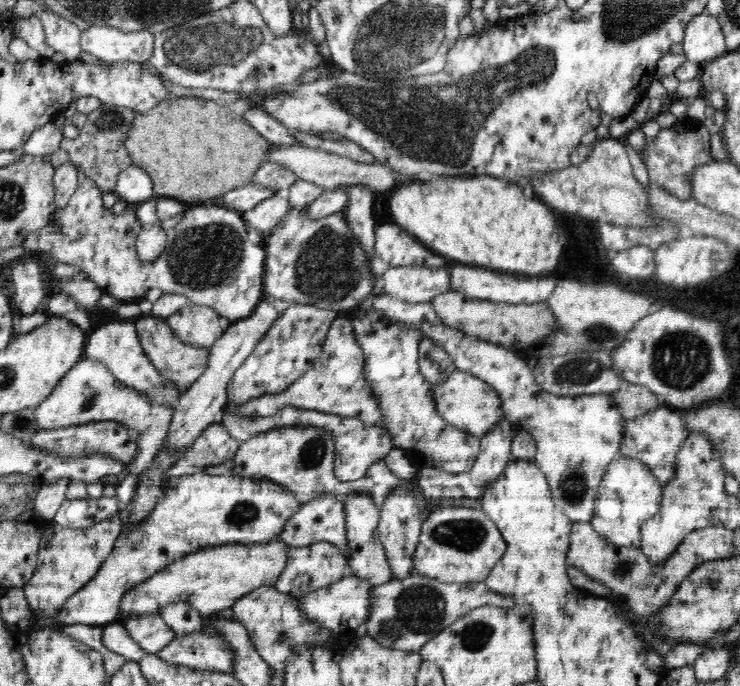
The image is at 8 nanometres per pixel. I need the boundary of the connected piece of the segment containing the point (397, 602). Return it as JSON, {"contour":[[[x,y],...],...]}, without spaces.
{"contour":[[[413,574],[404,580],[392,578],[385,587],[371,588],[369,619],[367,622],[367,635],[386,648],[402,650],[411,653],[418,653],[419,650],[435,634],[445,629],[450,624],[454,624],[460,616],[468,614],[470,610],[478,609],[484,606],[494,606],[504,609],[512,608],[516,605],[510,596],[501,596],[487,589],[485,581],[466,582],[466,584],[446,584],[422,575]]]}

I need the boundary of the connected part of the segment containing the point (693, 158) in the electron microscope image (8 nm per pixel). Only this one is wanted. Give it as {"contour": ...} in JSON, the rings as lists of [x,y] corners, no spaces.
{"contour":[[[689,116],[680,119],[671,128],[660,129],[654,140],[647,141],[646,149],[640,157],[646,164],[650,185],[664,188],[679,199],[692,198],[691,172],[697,164],[711,163],[710,133],[702,122]]]}

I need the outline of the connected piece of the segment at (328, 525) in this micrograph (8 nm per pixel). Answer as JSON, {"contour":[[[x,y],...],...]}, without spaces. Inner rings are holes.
{"contour":[[[316,496],[308,502],[300,503],[296,512],[288,518],[280,541],[286,543],[289,547],[303,547],[318,542],[329,542],[335,544],[344,555],[345,560],[350,556],[350,547],[348,547],[348,537],[346,537],[346,513],[344,513],[344,503],[333,496]]]}

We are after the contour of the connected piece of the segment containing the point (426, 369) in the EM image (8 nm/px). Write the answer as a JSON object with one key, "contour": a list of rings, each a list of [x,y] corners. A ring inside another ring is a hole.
{"contour":[[[424,337],[424,340],[420,342],[418,357],[420,357],[420,373],[432,386],[442,384],[446,377],[456,370],[450,355],[428,338]]]}

